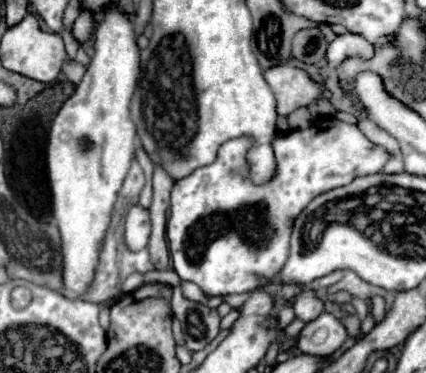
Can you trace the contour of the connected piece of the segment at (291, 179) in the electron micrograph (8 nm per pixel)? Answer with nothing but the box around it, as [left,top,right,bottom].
[172,117,392,295]

